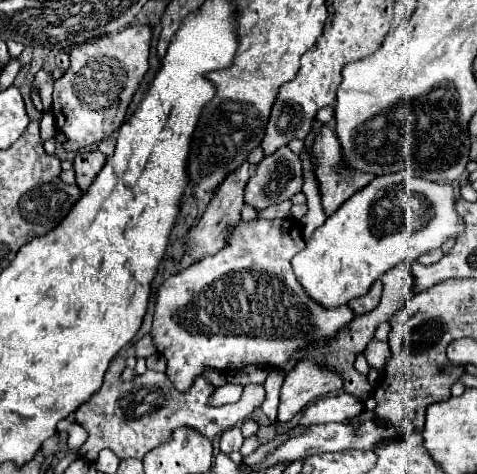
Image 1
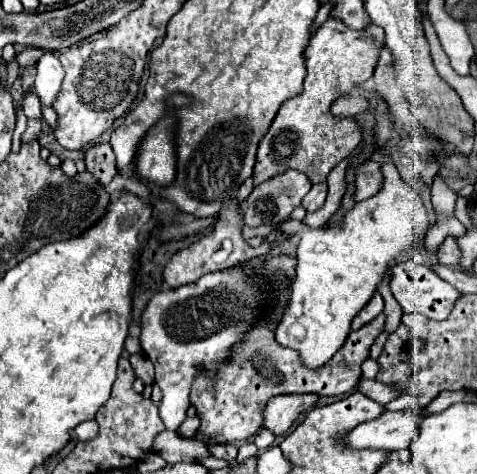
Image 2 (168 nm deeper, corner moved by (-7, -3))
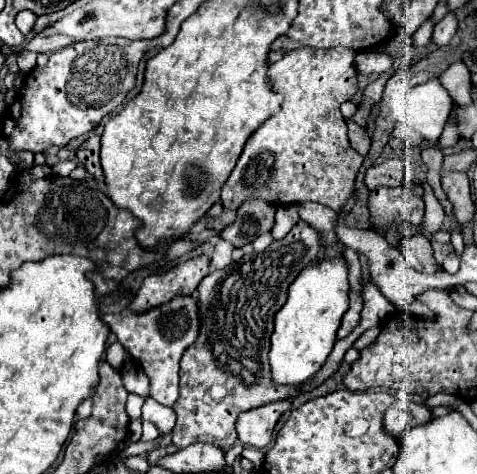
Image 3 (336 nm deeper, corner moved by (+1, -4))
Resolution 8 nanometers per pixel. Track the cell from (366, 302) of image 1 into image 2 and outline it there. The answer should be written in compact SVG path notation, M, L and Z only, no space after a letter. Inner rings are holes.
M376 292L376 294L370 298L370 302L360 310L360 314L352 320L352 330L358 330L358 328L362 328L364 324L372 322L382 310L384 310L384 298L382 298L380 292Z

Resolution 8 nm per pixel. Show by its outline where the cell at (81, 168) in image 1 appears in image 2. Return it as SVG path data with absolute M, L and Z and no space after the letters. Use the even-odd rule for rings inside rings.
M108 142L94 144L92 148L88 148L84 162L86 162L86 170L92 172L92 176L98 178L102 186L108 186L116 176L116 160Z

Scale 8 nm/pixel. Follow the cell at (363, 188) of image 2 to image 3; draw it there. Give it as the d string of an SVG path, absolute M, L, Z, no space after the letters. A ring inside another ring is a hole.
M400 157L388 159L382 165L372 165L366 173L366 185L368 185L368 189L376 189L382 185L398 187L398 185L402 185L404 169L406 169L406 163Z

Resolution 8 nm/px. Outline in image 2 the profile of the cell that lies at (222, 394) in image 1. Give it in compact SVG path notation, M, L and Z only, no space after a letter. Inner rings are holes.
M192 416L192 418L186 418L180 428L178 428L178 436L184 436L184 438L192 438L194 436L194 430L200 426L200 418Z

